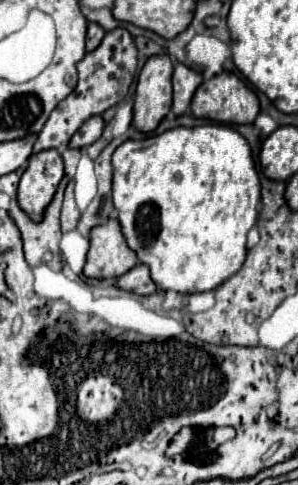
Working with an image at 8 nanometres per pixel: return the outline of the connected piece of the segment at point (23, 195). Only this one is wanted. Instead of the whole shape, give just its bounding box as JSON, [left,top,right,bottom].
[18,149,64,221]

